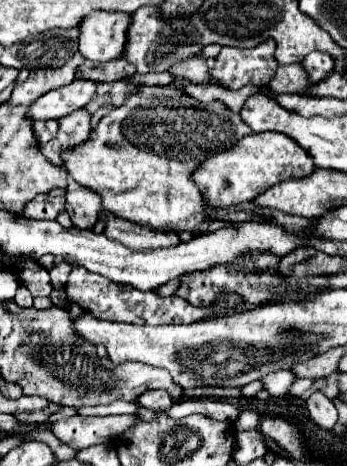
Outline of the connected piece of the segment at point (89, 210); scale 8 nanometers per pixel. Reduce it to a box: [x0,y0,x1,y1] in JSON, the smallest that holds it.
[66,178,100,230]

